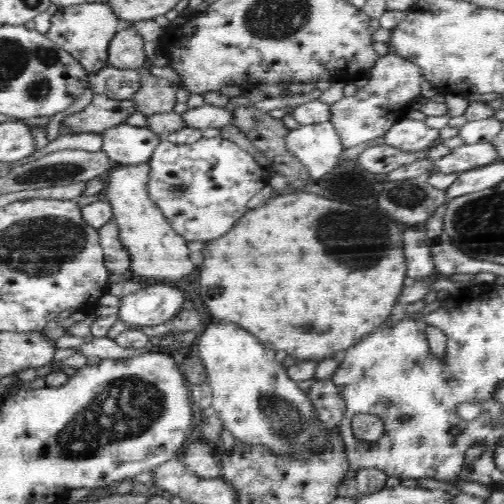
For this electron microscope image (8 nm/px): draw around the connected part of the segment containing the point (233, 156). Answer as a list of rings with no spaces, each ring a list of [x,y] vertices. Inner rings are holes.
[[[222,137],[205,138],[192,144],[174,144],[162,139],[150,157],[148,195],[164,213],[176,234],[189,242],[210,243],[221,238],[236,227],[236,222],[248,211],[248,202],[266,186],[271,179],[267,168],[261,166],[246,151]]]

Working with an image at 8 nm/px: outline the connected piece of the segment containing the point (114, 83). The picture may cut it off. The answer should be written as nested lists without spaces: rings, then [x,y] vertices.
[[[104,66],[88,76],[88,86],[94,94],[111,99],[128,100],[140,88],[140,73],[137,69],[122,69]]]

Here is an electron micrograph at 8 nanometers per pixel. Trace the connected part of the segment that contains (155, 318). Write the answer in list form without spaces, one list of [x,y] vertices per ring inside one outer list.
[[[167,282],[147,283],[144,290],[120,300],[119,320],[128,326],[158,326],[183,310],[186,292]]]

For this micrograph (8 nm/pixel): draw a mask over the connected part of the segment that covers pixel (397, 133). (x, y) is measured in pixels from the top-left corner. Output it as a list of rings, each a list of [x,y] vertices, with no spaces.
[[[406,117],[394,123],[388,123],[385,132],[385,144],[403,151],[416,152],[431,144],[439,137],[438,129],[426,125],[423,120]]]

